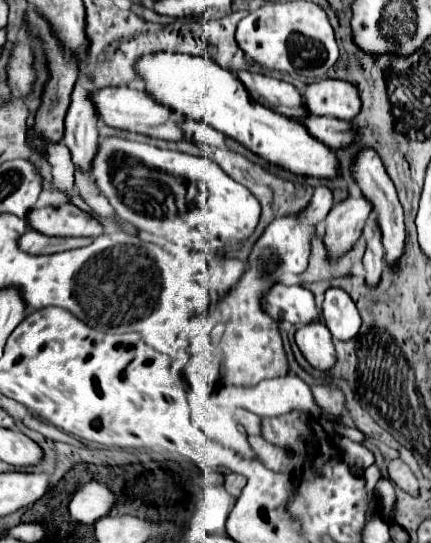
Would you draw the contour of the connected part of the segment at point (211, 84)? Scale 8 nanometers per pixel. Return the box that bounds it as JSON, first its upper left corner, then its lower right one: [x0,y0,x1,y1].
[137,53,339,177]

